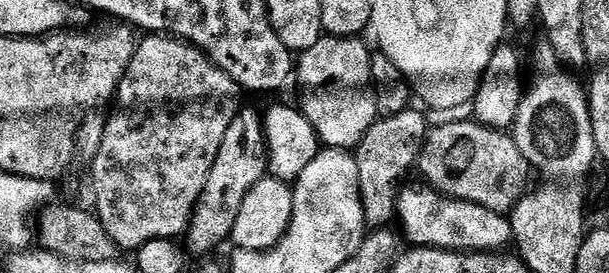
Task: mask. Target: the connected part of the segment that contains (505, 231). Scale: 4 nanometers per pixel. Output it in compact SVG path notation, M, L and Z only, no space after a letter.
M404 185L395 200L394 217L397 219L397 222L399 220L400 227L398 226L398 229L406 241L407 238L411 241L410 245L412 247L457 250L460 252L499 252L504 249L503 245L506 242L510 243L512 241L511 224L504 215L481 208L477 204L462 202L456 198L444 198L443 195L436 194L430 188L422 189L418 190L415 186Z

